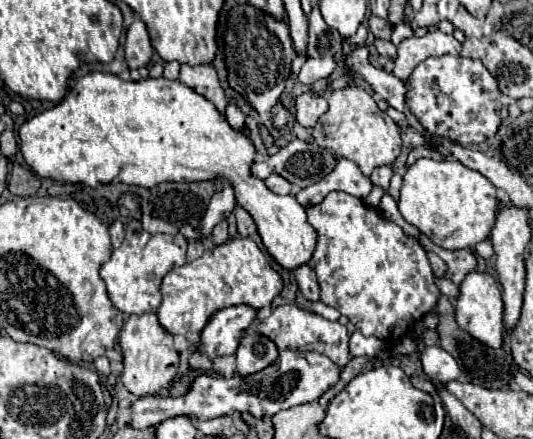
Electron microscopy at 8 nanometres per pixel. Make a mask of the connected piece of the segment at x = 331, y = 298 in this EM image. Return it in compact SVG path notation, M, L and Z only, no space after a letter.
M331 191L319 205L307 209L307 219L317 231L317 247L309 265L317 273L321 301L339 309L349 321L363 333L383 341L397 341L411 331L411 327L427 315L439 299L439 287L433 281L433 271L427 259L427 251L415 237L403 233L399 225L385 219L375 207L363 199L343 191Z

